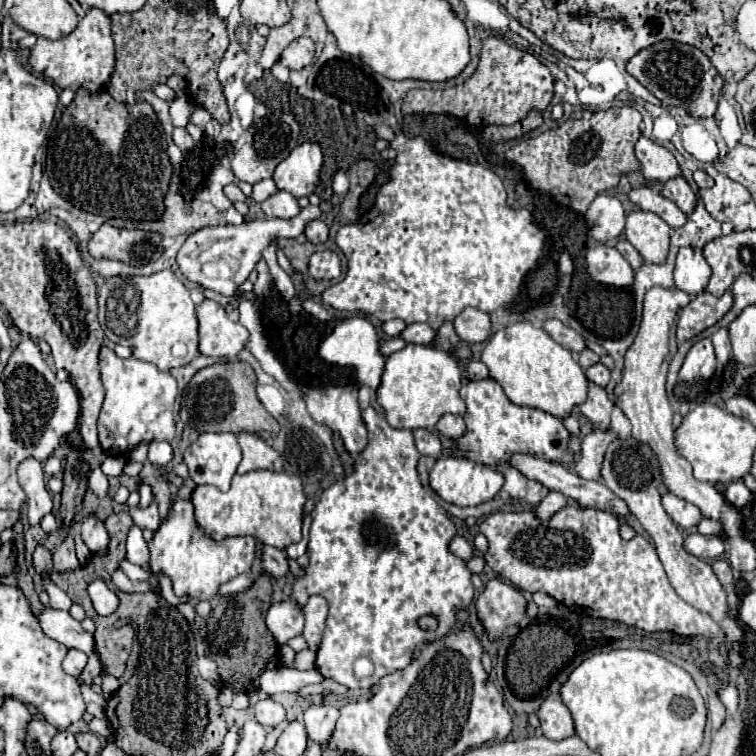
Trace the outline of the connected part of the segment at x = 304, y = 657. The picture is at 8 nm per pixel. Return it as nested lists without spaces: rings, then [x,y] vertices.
[[[306,649],[306,651],[300,651],[296,655],[296,661],[294,661],[294,669],[304,669],[304,667],[314,667],[314,661],[316,661],[316,653]]]

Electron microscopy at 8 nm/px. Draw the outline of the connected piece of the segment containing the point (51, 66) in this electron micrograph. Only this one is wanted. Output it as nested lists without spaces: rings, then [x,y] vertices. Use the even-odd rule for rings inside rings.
[[[90,9],[70,35],[56,41],[38,37],[34,49],[30,51],[28,63],[34,71],[52,79],[60,89],[78,91],[82,87],[88,93],[106,91],[116,63],[116,49],[110,33],[110,17],[100,9]]]

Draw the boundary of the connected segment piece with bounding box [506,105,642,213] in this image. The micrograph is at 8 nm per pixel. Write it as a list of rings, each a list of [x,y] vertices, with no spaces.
[[[610,107],[592,113],[590,119],[568,119],[556,129],[520,141],[506,151],[506,159],[524,169],[524,177],[532,187],[550,193],[576,213],[586,213],[598,193],[614,189],[622,175],[640,171],[640,161],[634,155],[640,123],[642,115],[634,107]]]

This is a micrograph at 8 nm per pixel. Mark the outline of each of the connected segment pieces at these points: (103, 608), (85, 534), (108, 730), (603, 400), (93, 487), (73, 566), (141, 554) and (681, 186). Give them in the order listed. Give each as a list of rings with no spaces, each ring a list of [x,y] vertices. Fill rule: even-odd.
[[[104,581],[90,583],[88,585],[88,593],[90,593],[94,609],[100,615],[112,615],[116,611],[116,607],[120,605],[120,599],[116,597],[116,593],[112,589],[108,589],[108,585]]]
[[[88,515],[84,521],[82,521],[82,531],[80,531],[86,547],[92,551],[92,553],[104,553],[106,547],[108,547],[108,533],[104,529],[104,523],[96,517],[96,515]]]
[[[93,718],[89,722],[89,730],[101,737],[108,738],[112,735],[112,728],[106,719]]]
[[[588,383],[588,399],[580,405],[580,413],[588,417],[594,425],[600,425],[600,429],[608,429],[612,407],[614,401],[606,395],[606,391],[596,383]]]
[[[96,467],[96,469],[90,473],[90,477],[88,477],[88,487],[90,487],[90,491],[92,491],[94,495],[98,495],[100,499],[106,497],[106,493],[108,493],[108,477],[102,473],[100,467]]]
[[[68,535],[60,547],[56,547],[54,555],[54,571],[58,573],[68,573],[68,571],[76,571],[80,567],[80,561],[74,553],[74,539]]]
[[[132,527],[128,533],[128,543],[126,543],[126,559],[130,563],[136,563],[140,567],[144,567],[148,571],[148,543],[142,537],[142,529],[140,527]]]
[[[674,177],[674,179],[666,181],[662,195],[666,199],[674,201],[686,215],[690,215],[696,207],[696,193],[692,191],[692,187],[688,185],[688,181],[684,177]]]

